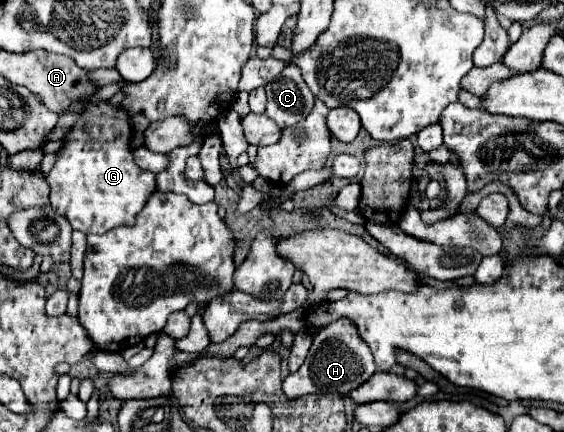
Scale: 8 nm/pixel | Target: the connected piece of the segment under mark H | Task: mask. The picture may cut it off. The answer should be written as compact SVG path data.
M347 319L333 321L319 329L313 337L309 355L305 363L295 371L289 373L283 381L283 393L289 399L297 399L307 393L339 393L345 395L351 389L359 387L373 375L373 355L367 343L359 337L359 331L355 325Z

